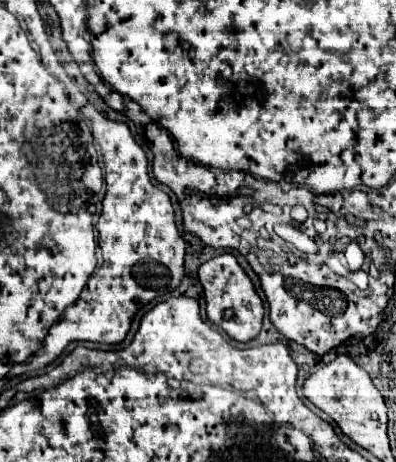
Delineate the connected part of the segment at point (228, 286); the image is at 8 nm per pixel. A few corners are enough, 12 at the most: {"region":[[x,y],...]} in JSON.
{"region":[[234,255],[202,263],[206,315],[234,341],[260,333],[264,305]]}

